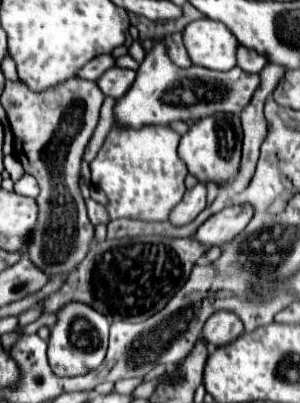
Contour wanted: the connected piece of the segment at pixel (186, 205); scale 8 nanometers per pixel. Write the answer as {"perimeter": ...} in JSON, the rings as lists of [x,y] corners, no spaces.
{"perimeter":[[[197,183],[191,191],[185,193],[183,201],[173,209],[171,223],[173,225],[187,225],[191,223],[207,205],[207,187]]]}

